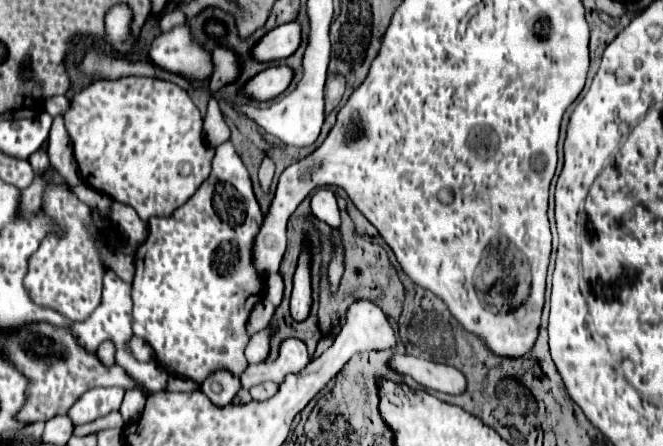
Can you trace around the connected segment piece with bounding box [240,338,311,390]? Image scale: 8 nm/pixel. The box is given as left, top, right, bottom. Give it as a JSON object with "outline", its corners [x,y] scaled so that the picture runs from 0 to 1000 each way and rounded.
{"outline":[[[436,758],[424,771],[421,803],[415,812],[388,816],[363,841],[363,870],[376,874],[379,865],[397,861],[403,852],[424,861],[424,852],[430,852],[433,839],[454,834],[466,812],[469,812],[469,798],[463,789],[463,776],[454,762]]]}

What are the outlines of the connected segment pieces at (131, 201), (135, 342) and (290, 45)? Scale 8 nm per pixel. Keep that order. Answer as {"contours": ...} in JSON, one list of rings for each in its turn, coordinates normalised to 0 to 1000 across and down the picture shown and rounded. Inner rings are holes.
{"contours":[[[[201,170],[173,184],[140,184],[110,215],[104,247],[95,256],[95,269],[110,318],[110,345],[119,368],[122,399],[170,448],[201,462],[213,493],[261,480],[318,390],[324,332],[309,323],[306,260],[285,211],[273,206],[273,197],[258,184]],[[276,368],[288,372],[282,395],[273,395]]],[[[198,758],[195,762],[195,785],[201,789],[204,807],[213,807],[213,812],[225,812],[231,807],[231,785],[225,780],[225,771],[213,758]]],[[[436,49],[403,72],[382,108],[382,126],[391,139],[412,139],[439,126],[454,103],[454,54]]]]}

